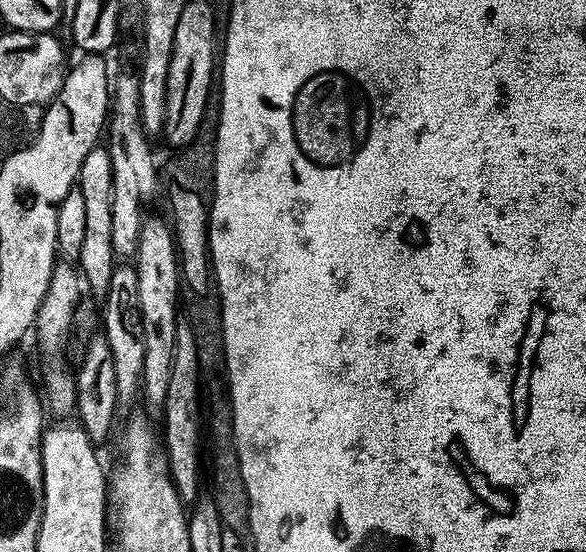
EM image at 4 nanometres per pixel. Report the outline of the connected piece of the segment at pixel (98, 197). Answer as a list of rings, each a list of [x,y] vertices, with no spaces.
[[[100,144],[93,147],[89,156],[85,156],[85,160],[81,164],[77,189],[81,200],[85,200],[85,237],[81,244],[77,266],[86,285],[88,282],[93,289],[103,292],[106,291],[112,271],[117,268],[117,255],[115,249],[111,247],[113,244],[113,208],[111,207],[113,164],[106,145]]]

